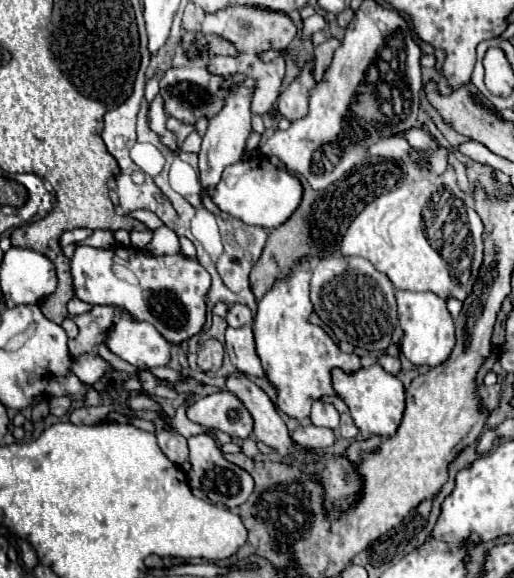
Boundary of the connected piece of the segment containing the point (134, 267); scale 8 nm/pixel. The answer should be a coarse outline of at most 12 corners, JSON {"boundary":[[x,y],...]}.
{"boundary":[[77,245],[75,297],[181,343],[209,273],[181,253]]}

